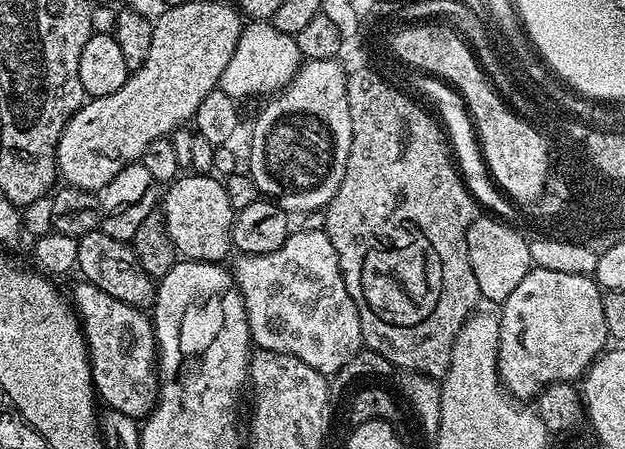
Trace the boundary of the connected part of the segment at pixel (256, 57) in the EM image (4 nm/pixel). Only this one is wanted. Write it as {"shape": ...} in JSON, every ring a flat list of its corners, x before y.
{"shape":[[266,20,247,21,236,44,236,52,232,52,232,60,228,60,228,68,224,68,222,73,220,89,239,100,250,98,253,94,273,96,293,80,303,61,294,35,280,32]]}

